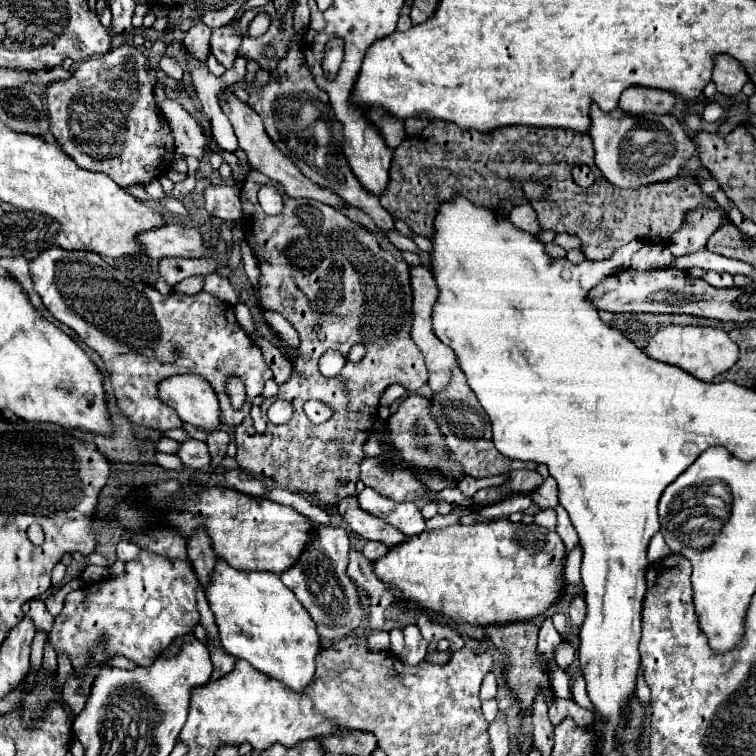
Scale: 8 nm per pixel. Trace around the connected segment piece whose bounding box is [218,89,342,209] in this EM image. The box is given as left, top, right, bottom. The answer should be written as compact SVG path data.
M228 89L220 91L218 101L220 101L222 111L226 113L226 117L230 119L230 123L234 127L240 149L246 151L248 163L254 169L258 169L260 173L264 173L270 179L280 181L290 197L308 197L308 199L316 199L316 201L322 201L326 205L332 205L336 209L340 207L340 203L342 203L340 197L334 197L334 193L330 193L330 189L318 189L318 185L314 185L312 181L306 181L306 177L302 177L302 173L298 173L298 167L292 161L286 161L286 157L282 157L282 153L278 153L278 149L274 149L274 143L270 141L270 137L266 137L266 131L262 129L262 119L248 105L244 105L240 99L236 99L234 93L230 93Z

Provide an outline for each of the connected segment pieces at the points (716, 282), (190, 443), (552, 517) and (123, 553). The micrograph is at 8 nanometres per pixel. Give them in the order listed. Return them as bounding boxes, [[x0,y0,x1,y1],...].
[[702,270,734,289],[176,439,210,469],[534,511,556,531],[116,539,140,563]]

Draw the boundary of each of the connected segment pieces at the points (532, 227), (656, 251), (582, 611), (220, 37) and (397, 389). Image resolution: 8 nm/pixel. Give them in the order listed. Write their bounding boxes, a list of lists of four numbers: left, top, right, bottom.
[[508,203,542,235],[630,244,674,271],[568,597,586,629],[212,25,240,69],[380,385,406,405]]

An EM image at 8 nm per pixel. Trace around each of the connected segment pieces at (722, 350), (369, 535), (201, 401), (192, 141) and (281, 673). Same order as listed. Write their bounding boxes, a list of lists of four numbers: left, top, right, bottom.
[[646,327,738,381],[338,497,406,549],[160,375,222,431],[160,97,210,161],[204,559,320,691]]

